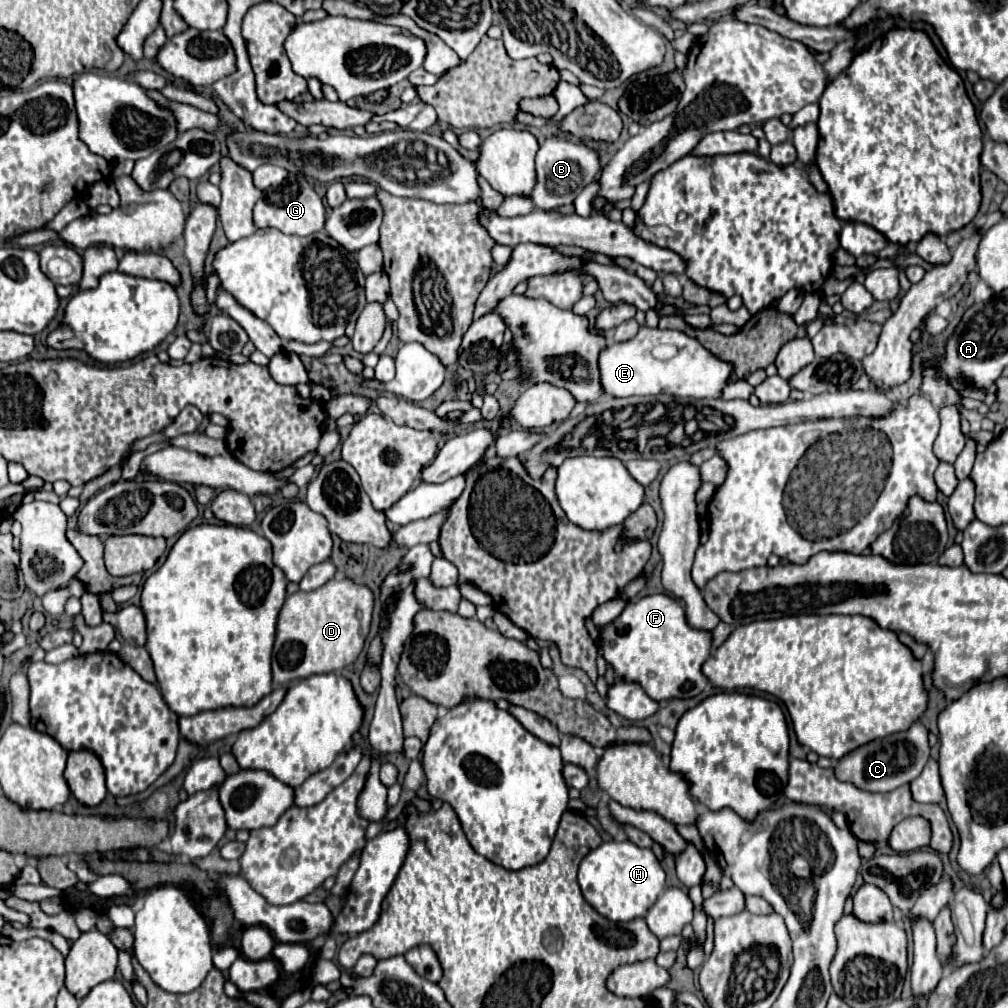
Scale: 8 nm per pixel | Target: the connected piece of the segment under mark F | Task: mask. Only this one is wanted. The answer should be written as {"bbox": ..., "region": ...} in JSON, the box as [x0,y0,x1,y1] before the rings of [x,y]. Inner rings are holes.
{"bbox":[598,595,712,701],"region":[[[646,595],[626,603],[616,621],[600,631],[598,655],[614,669],[618,679],[638,683],[654,701],[696,697],[708,679],[702,673],[702,663],[710,657],[712,635],[692,629],[684,609],[668,595]]]}

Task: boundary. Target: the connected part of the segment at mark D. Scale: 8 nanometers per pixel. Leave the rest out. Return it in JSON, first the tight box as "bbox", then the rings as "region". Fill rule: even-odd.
{"bbox":[272,579,372,685],"region":[[[330,579],[316,591],[296,591],[288,595],[276,623],[276,641],[272,651],[274,685],[290,685],[296,679],[314,673],[340,671],[354,663],[370,631],[372,609],[372,591],[350,579]]]}

